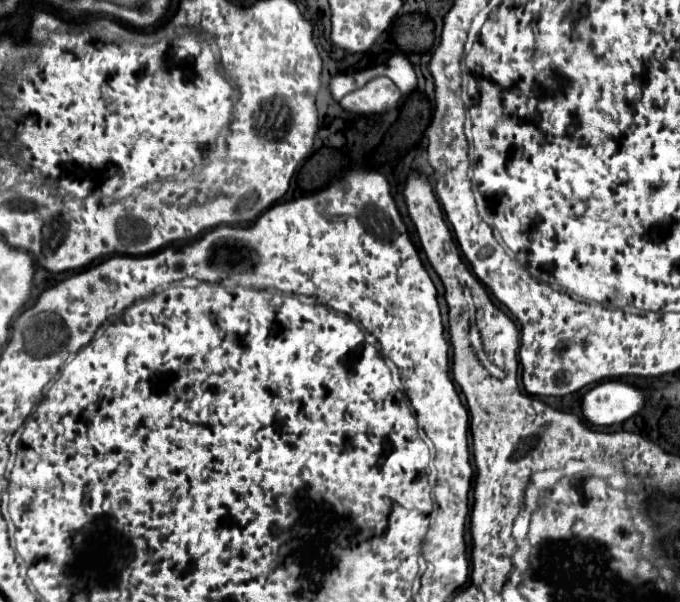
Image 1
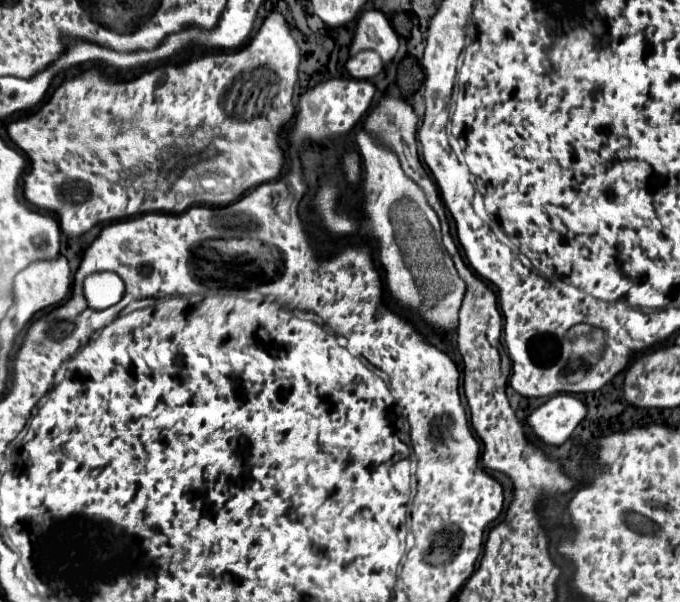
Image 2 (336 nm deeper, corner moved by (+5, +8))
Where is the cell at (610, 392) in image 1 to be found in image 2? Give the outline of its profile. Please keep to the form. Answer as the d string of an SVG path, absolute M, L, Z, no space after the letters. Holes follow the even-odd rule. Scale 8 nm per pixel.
M556 394L528 416L528 424L538 440L560 446L572 436L586 414L586 404L574 394Z

